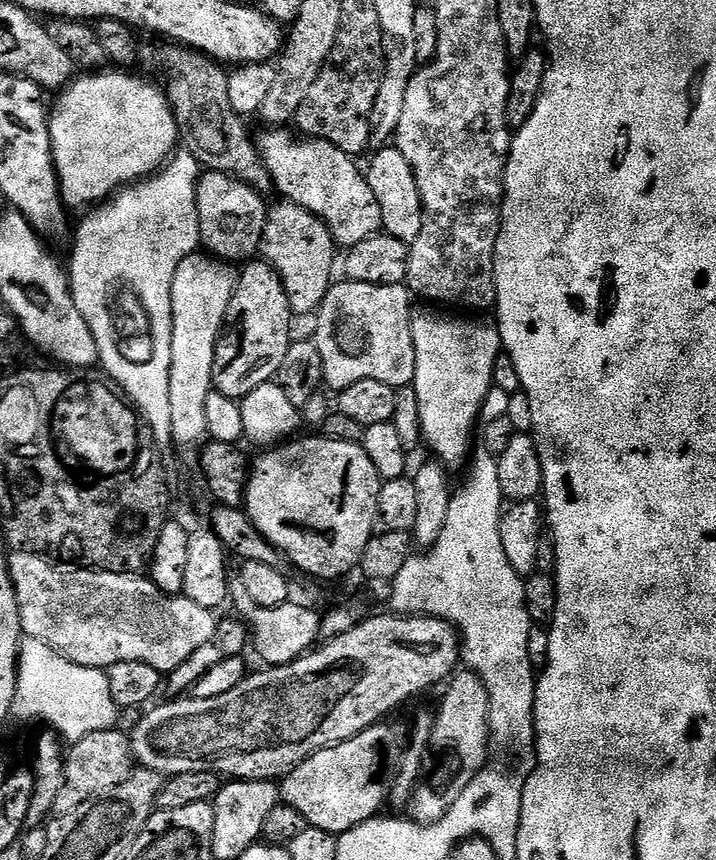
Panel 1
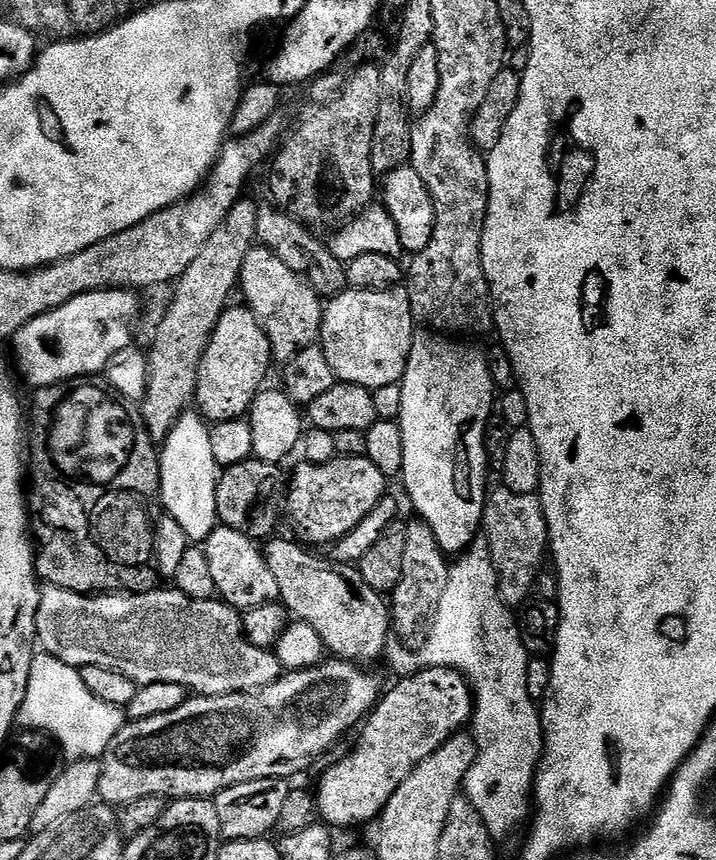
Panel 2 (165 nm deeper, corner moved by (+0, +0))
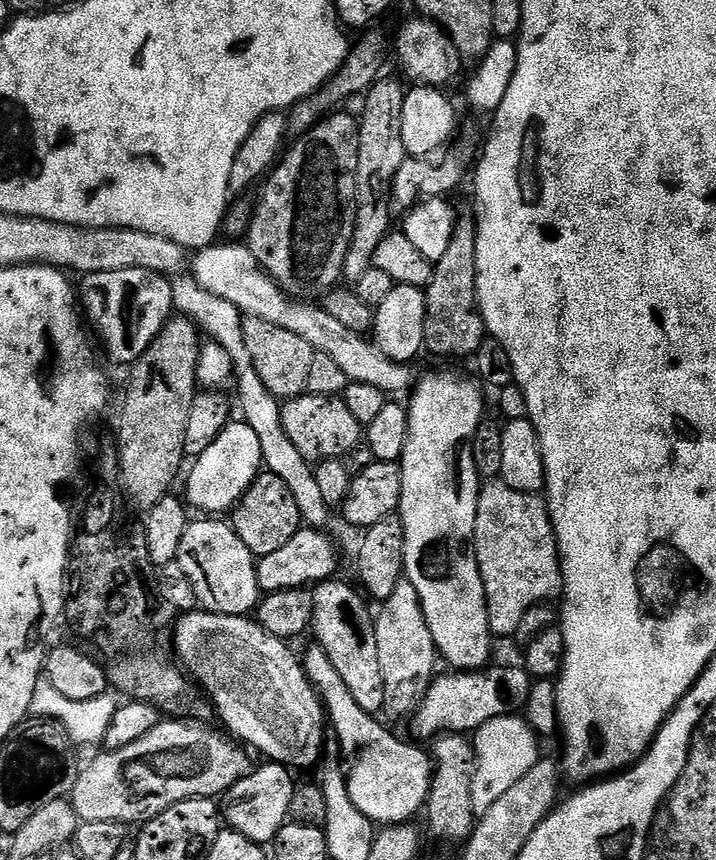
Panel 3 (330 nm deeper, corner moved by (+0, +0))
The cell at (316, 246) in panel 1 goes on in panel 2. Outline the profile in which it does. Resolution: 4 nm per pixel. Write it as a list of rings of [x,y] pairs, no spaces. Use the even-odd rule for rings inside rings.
[[[254,246],[246,254],[238,288],[241,293],[244,291],[243,303],[258,318],[270,342],[273,361],[287,362],[294,354],[319,341],[324,317],[321,296],[268,248]]]

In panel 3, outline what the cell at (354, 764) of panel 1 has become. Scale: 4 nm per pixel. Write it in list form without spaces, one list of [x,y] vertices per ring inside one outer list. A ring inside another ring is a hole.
[[[489,666],[474,672],[448,670],[445,676],[437,675],[420,700],[420,707],[412,713],[412,732],[421,741],[431,741],[441,734],[475,734],[486,722],[494,718],[519,713],[530,698],[534,677],[527,668],[495,668]]]

